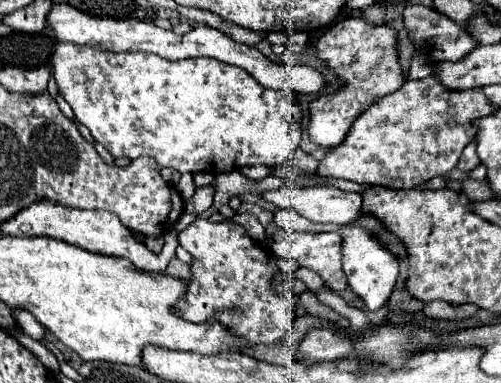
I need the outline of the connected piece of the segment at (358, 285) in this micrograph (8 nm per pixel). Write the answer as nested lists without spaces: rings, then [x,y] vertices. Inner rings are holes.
[[[328,225],[328,231],[338,231],[342,237],[342,269],[346,273],[350,289],[364,301],[370,311],[386,305],[400,275],[400,259],[388,251],[368,229],[356,225]]]

